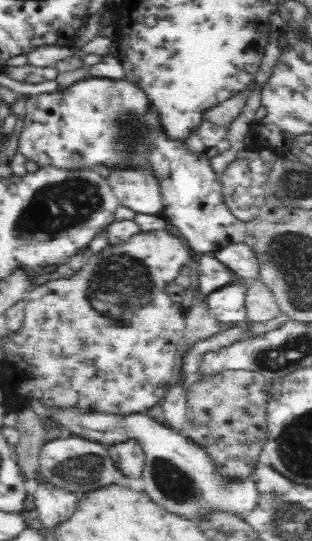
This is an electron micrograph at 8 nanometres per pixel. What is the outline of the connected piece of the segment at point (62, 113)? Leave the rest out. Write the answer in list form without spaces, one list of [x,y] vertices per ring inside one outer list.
[[[90,75],[83,80],[66,82],[66,89],[64,89],[64,91],[29,96],[25,104],[26,109],[24,113],[21,114],[24,118],[24,125],[22,125],[22,131],[20,131],[20,135],[18,135],[18,151],[28,159],[28,162],[32,167],[41,168],[52,166],[60,169],[71,169],[72,171],[93,169],[96,165],[106,165],[109,169],[147,169],[157,181],[157,185],[159,185],[163,201],[163,208],[160,215],[168,221],[170,228],[174,230],[177,235],[182,235],[182,240],[190,249],[192,249],[192,251],[196,251],[196,253],[210,253],[210,251],[218,251],[218,249],[226,247],[229,243],[244,241],[245,231],[247,229],[246,222],[238,219],[238,217],[230,211],[230,208],[224,201],[221,176],[218,176],[218,173],[216,173],[214,167],[212,167],[212,163],[210,163],[212,152],[192,153],[192,151],[186,147],[186,142],[182,142],[182,140],[178,140],[178,138],[170,138],[169,133],[167,133],[167,127],[162,124],[160,112],[158,112],[156,106],[150,102],[148,94],[146,94],[140,86],[136,86],[134,82],[127,80],[126,78],[114,79]]]

